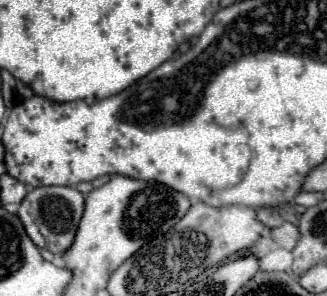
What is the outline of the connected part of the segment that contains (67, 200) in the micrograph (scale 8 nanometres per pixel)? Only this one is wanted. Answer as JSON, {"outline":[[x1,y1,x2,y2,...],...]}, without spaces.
{"outline":[[40,186,26,194,26,198,20,204,18,218,22,220,24,230,26,230,28,228,26,220,30,216,34,220,34,224,38,226,40,236,44,238,44,246,54,254,64,254,74,240,82,210,84,210,84,196,78,190,74,190,70,186]]}

